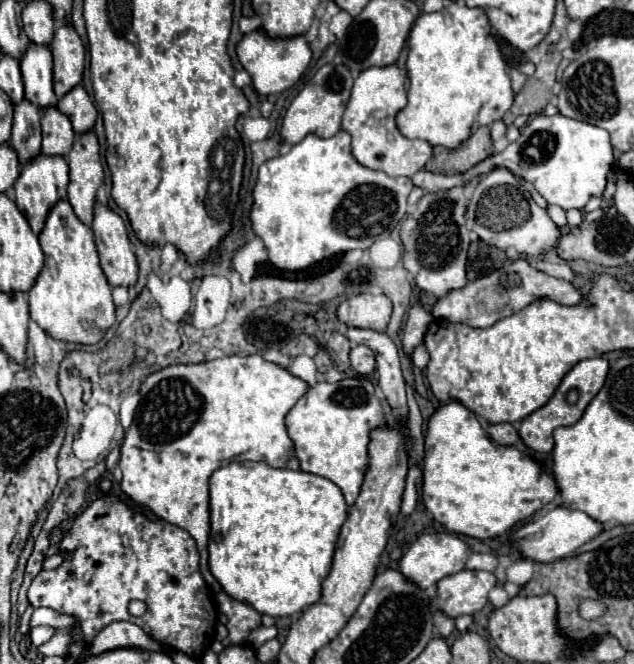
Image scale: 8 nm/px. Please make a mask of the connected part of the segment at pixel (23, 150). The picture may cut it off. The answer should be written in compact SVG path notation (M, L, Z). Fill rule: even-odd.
M24 98L22 102L14 104L10 146L16 150L20 160L26 160L26 156L40 152L40 140L40 110L36 104Z

